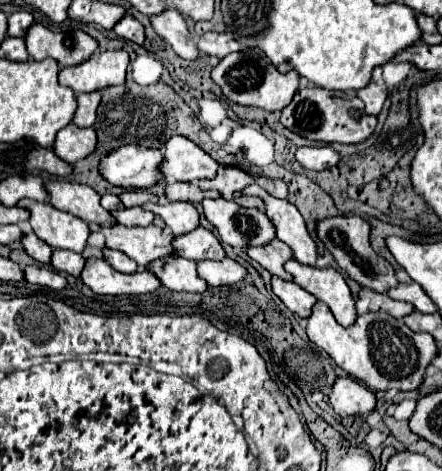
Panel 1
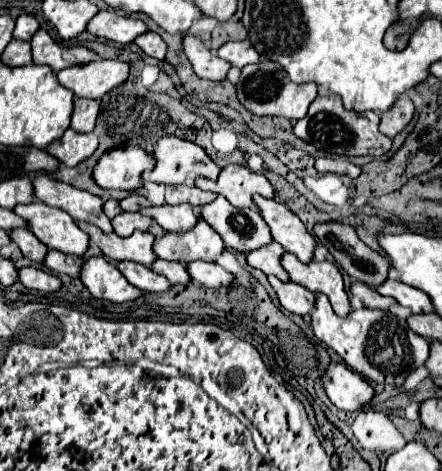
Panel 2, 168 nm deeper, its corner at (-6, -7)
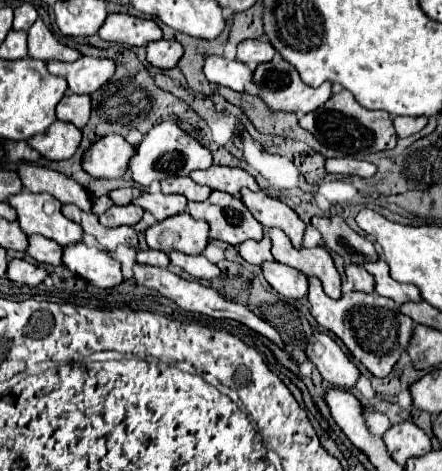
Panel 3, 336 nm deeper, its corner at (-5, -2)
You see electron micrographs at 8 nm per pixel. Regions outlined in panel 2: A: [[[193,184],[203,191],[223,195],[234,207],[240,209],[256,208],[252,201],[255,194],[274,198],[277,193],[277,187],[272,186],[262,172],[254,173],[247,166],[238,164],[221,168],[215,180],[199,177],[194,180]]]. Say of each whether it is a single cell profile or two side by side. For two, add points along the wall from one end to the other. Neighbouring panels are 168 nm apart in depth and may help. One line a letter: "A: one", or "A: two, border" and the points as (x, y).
A: one

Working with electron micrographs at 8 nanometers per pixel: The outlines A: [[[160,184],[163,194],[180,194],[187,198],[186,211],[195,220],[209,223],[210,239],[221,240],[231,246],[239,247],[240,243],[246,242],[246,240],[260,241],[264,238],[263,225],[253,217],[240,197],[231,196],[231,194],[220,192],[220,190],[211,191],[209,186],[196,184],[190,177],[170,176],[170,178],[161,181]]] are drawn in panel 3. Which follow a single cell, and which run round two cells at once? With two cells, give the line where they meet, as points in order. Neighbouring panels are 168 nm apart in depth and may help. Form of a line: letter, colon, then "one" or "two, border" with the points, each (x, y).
A: two, border (212, 191), (202, 201), (188, 201)

